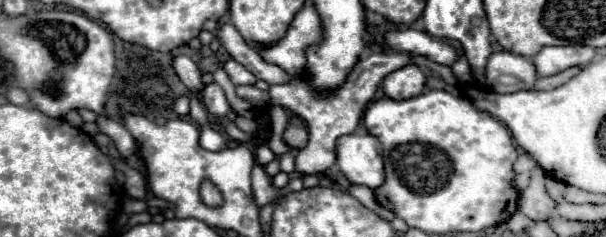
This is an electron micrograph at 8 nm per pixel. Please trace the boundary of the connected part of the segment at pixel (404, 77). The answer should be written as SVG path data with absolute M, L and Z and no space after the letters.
M414 63L400 67L398 71L392 71L382 81L384 93L396 101L420 95L424 91L424 85L426 85L426 73Z

